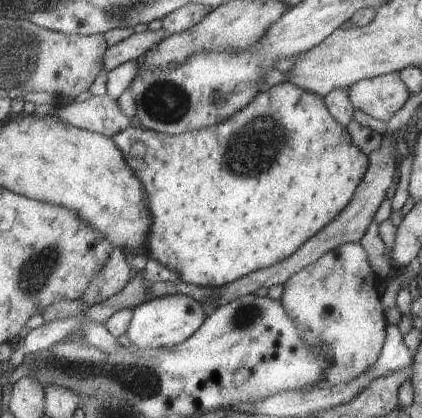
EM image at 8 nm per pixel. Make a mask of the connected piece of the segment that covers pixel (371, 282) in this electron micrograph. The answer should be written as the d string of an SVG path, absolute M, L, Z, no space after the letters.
M358 241L330 249L283 284L280 302L297 323L303 343L316 348L329 361L323 377L313 388L304 387L304 391L348 384L378 360L388 326L379 292L380 281L368 253Z

